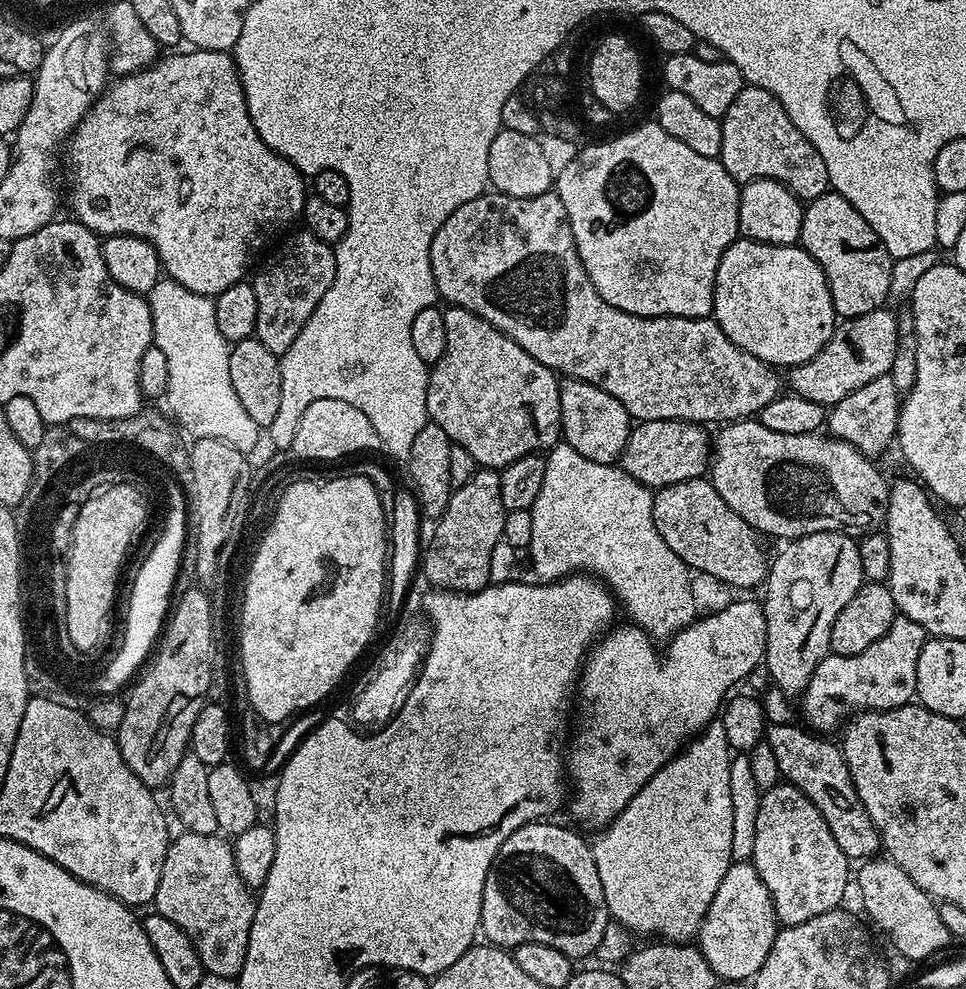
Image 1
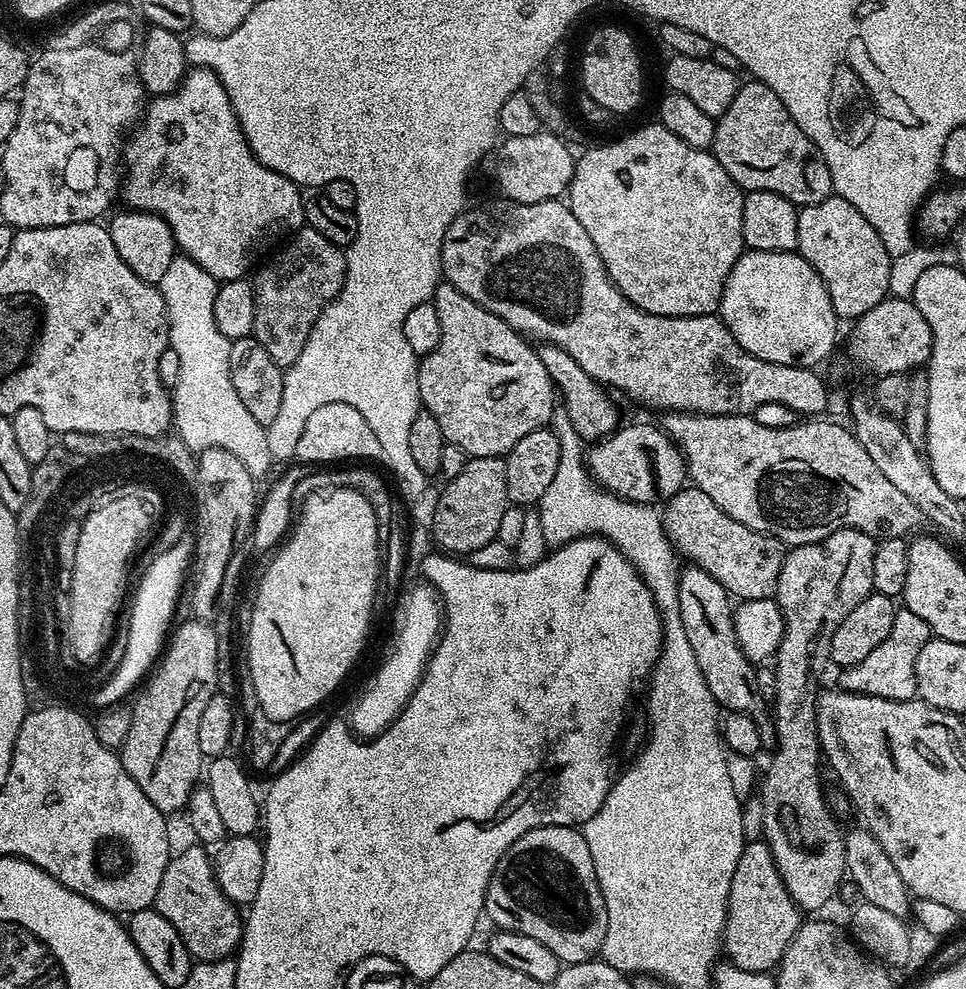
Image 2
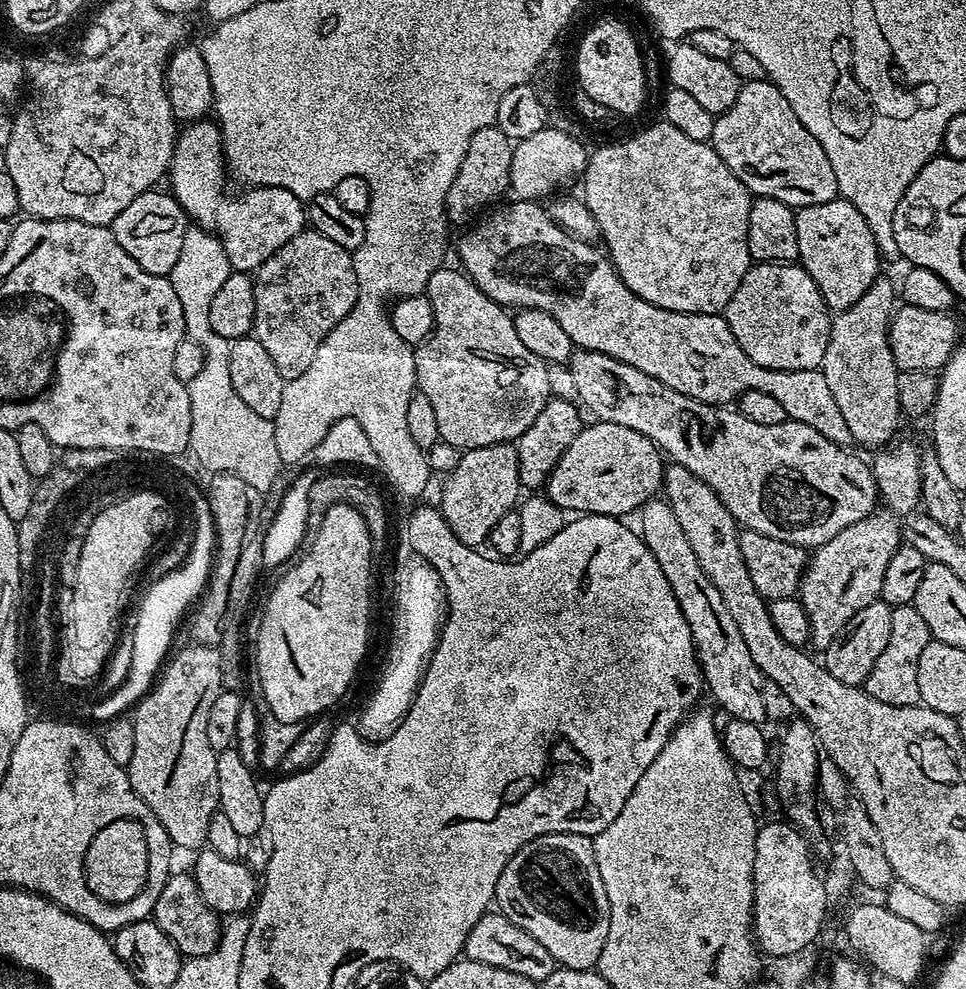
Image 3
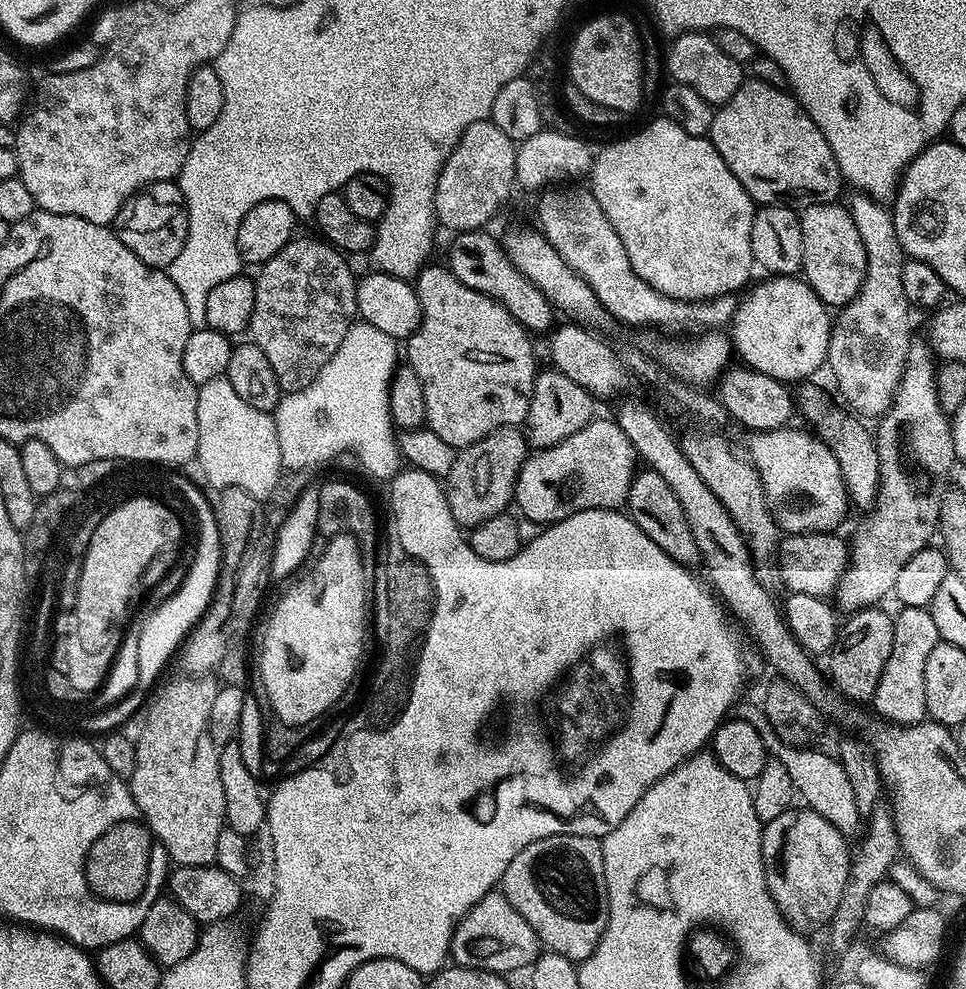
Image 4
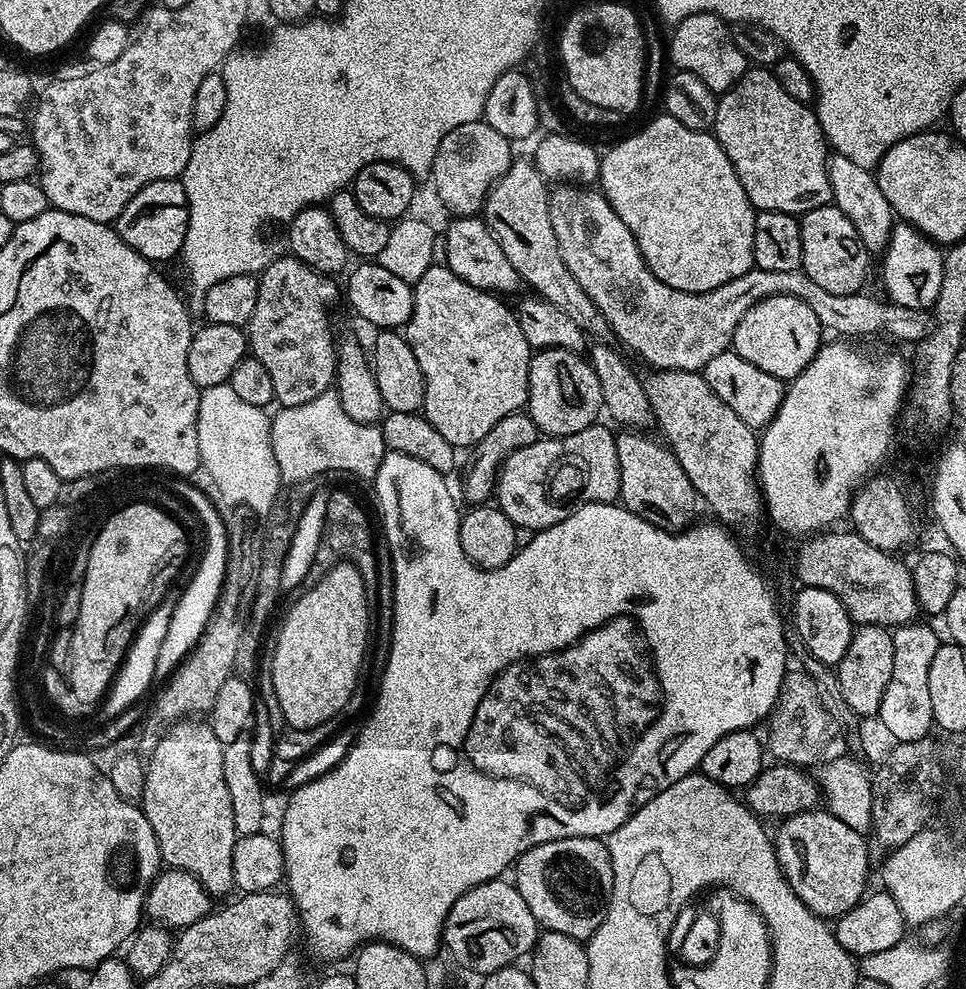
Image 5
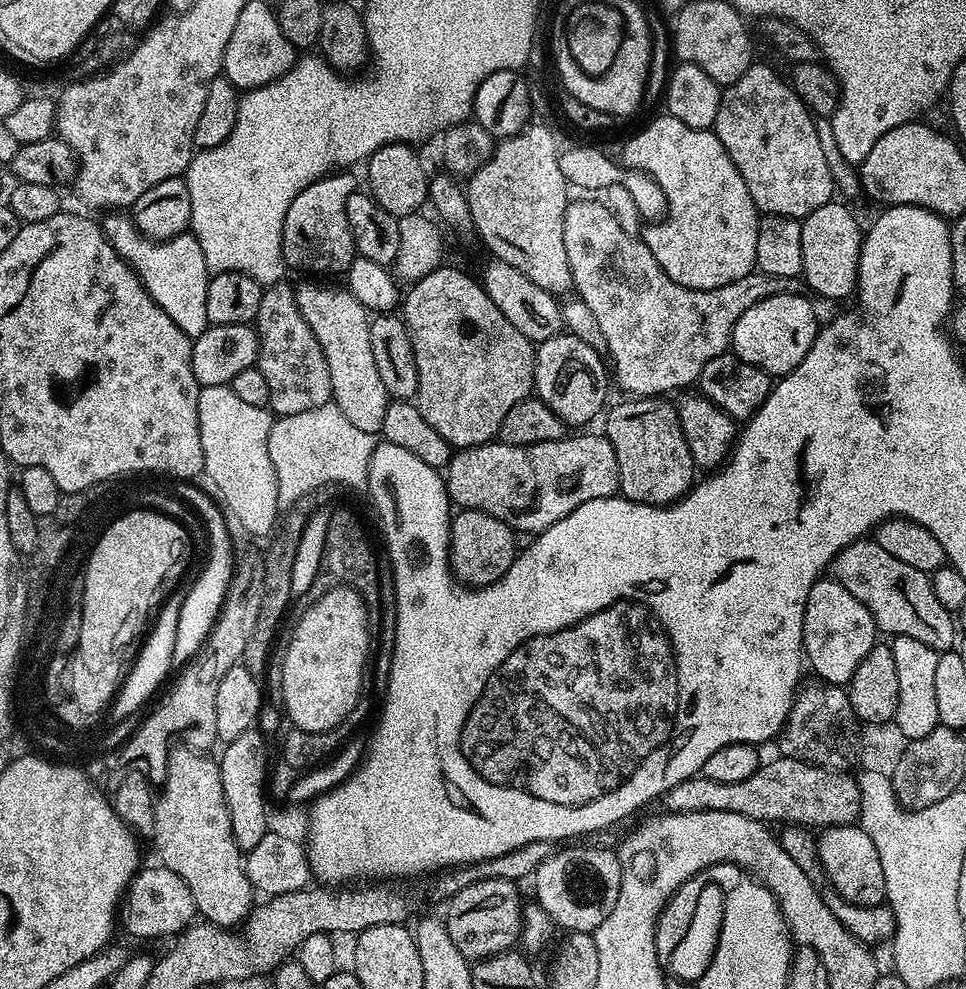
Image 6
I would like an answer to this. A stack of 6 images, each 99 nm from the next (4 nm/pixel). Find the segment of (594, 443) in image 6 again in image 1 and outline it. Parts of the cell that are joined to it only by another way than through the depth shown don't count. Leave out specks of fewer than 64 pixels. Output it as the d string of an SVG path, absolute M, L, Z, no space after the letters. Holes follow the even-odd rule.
M645 420L631 429L618 464L630 478L659 490L674 482L699 480L710 468L710 432L691 420Z

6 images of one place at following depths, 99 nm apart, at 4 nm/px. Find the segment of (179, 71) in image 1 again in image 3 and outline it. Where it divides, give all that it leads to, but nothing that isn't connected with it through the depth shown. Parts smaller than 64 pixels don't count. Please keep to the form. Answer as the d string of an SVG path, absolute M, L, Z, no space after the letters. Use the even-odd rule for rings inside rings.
M211 119L193 120L179 129L166 180L167 183L172 183L170 194L182 206L189 221L195 222L205 232L212 233L222 242L233 272L255 273L256 269L262 266L262 262L270 258L270 254L282 250L282 246L286 246L290 238L305 231L305 201L290 194L290 190L282 190L278 186L266 186L265 188L249 187L241 196L231 196L228 193L227 184L230 184L230 176L226 171L224 159L224 138L220 135L219 123Z

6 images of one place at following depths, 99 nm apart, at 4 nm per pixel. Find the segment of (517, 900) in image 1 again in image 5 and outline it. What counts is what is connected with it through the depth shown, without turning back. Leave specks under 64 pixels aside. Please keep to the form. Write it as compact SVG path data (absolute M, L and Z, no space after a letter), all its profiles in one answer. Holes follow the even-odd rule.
M571 836L542 842L526 850L514 865L518 894L530 906L541 929L587 942L608 909L612 891L612 863L607 843L594 836Z

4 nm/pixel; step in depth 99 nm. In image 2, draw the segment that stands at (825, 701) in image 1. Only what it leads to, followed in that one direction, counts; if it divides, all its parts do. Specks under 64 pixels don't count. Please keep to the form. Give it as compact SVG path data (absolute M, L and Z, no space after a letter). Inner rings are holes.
M903 606L897 607L890 634L886 634L886 642L880 643L871 654L866 654L862 662L843 669L839 673L839 687L846 692L855 692L857 696L877 696L887 700L917 699L914 666L918 666L918 654L922 646L926 646L931 639L933 634L930 626L926 626L918 614Z

